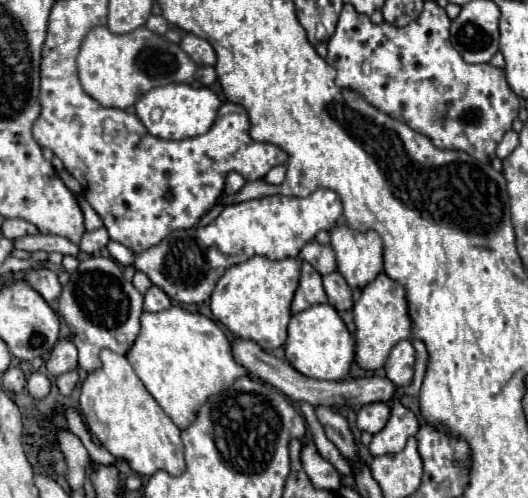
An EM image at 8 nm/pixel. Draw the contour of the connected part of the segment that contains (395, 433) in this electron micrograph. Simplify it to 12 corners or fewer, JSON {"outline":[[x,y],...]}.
{"outline":[[395,402],[385,428],[373,434],[373,456],[397,454],[419,430],[415,414]]}

